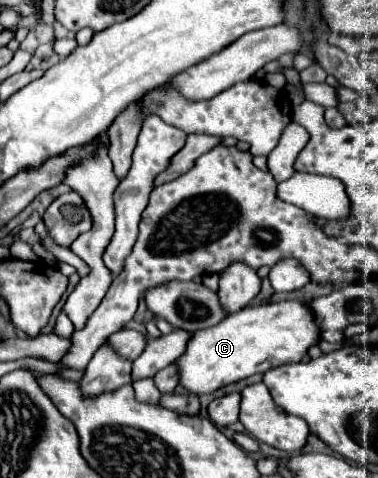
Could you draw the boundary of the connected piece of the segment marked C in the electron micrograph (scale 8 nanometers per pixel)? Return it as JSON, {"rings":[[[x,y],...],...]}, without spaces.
{"rings":[[[276,302],[262,306],[246,306],[230,314],[212,328],[198,330],[190,336],[184,354],[174,362],[178,368],[178,384],[190,394],[202,396],[214,390],[244,380],[254,374],[264,374],[282,364],[300,362],[306,350],[318,340],[318,326],[306,302]]]}

